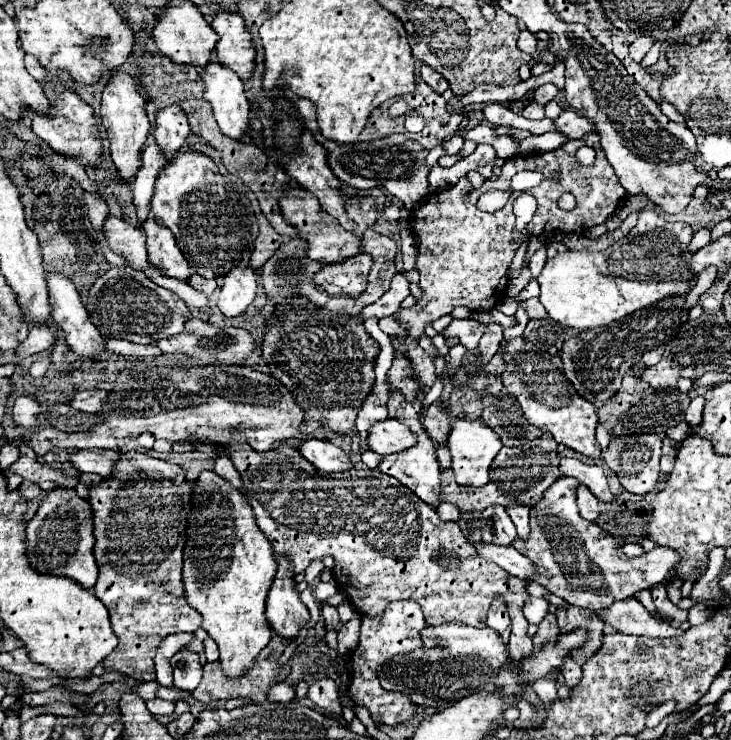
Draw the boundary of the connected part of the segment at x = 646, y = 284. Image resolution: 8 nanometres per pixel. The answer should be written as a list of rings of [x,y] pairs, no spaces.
[[[642,209],[638,225],[628,235],[624,235],[620,241],[612,243],[606,251],[600,251],[600,253],[566,251],[566,253],[558,253],[554,259],[548,259],[542,273],[536,279],[542,289],[538,299],[554,321],[566,327],[584,331],[584,329],[610,325],[612,321],[618,321],[638,309],[656,305],[664,297],[684,297],[690,291],[690,281],[696,277],[692,269],[688,269],[692,261],[692,253],[688,251],[692,235],[694,231],[690,223],[684,223],[684,221],[672,223],[660,217],[652,209]]]

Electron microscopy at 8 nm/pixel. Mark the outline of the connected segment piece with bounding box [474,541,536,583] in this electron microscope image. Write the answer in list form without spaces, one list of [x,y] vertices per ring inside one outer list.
[[[478,541],[478,543],[474,543],[474,549],[482,559],[494,561],[502,569],[506,569],[510,575],[520,577],[524,583],[530,583],[532,577],[536,575],[536,569],[532,569],[532,561],[528,561],[522,553],[518,553],[512,547],[502,547],[502,545]]]

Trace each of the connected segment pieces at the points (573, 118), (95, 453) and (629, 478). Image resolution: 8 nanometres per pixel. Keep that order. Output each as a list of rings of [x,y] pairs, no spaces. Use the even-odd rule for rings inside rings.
[[[562,111],[558,115],[558,119],[554,119],[554,125],[556,125],[558,133],[562,133],[564,137],[570,137],[570,139],[578,139],[578,137],[586,135],[588,131],[594,131],[594,125],[586,117],[580,117],[574,111]]]
[[[82,449],[70,455],[70,461],[80,473],[98,473],[104,479],[112,477],[116,459],[120,459],[120,453],[112,449]]]
[[[636,435],[636,437],[616,437],[610,441],[608,449],[604,451],[602,459],[604,463],[618,475],[622,487],[630,493],[636,495],[646,495],[656,487],[656,481],[660,477],[660,451],[662,449],[662,439],[658,435]]]

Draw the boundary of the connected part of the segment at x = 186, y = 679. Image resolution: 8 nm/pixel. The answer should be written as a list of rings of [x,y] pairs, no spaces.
[[[184,649],[178,651],[172,657],[172,669],[174,669],[174,685],[184,691],[194,691],[196,685],[202,679],[202,665],[196,653]]]

